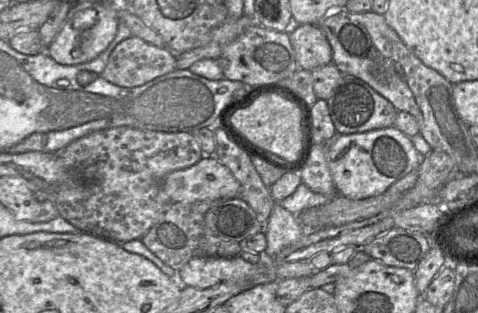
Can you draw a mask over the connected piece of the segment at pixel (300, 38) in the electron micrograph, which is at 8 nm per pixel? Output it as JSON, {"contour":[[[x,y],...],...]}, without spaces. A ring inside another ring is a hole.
{"contour":[[[300,24],[289,36],[299,69],[313,71],[332,63],[332,48],[319,25]]]}

